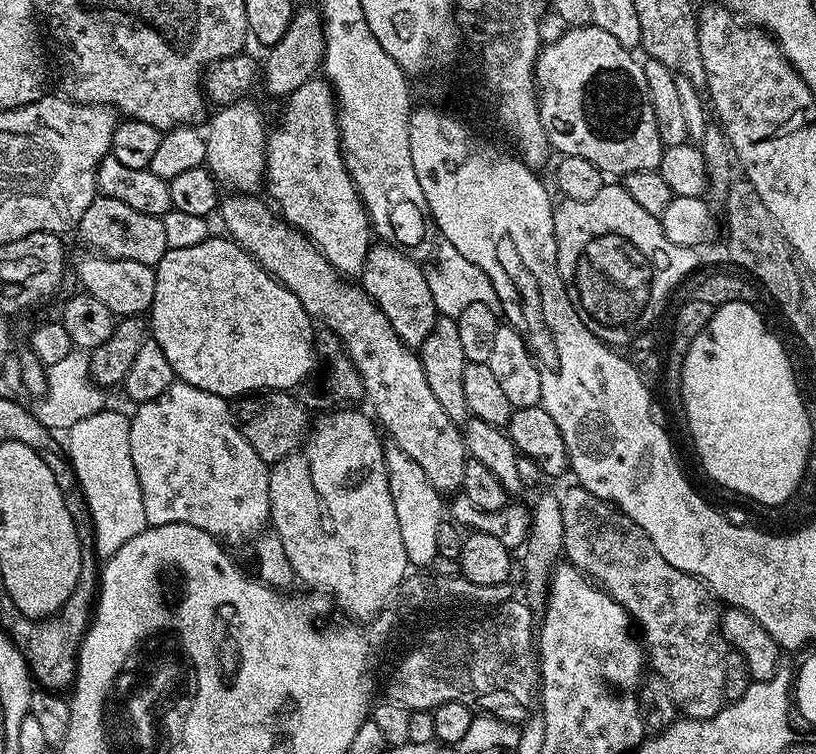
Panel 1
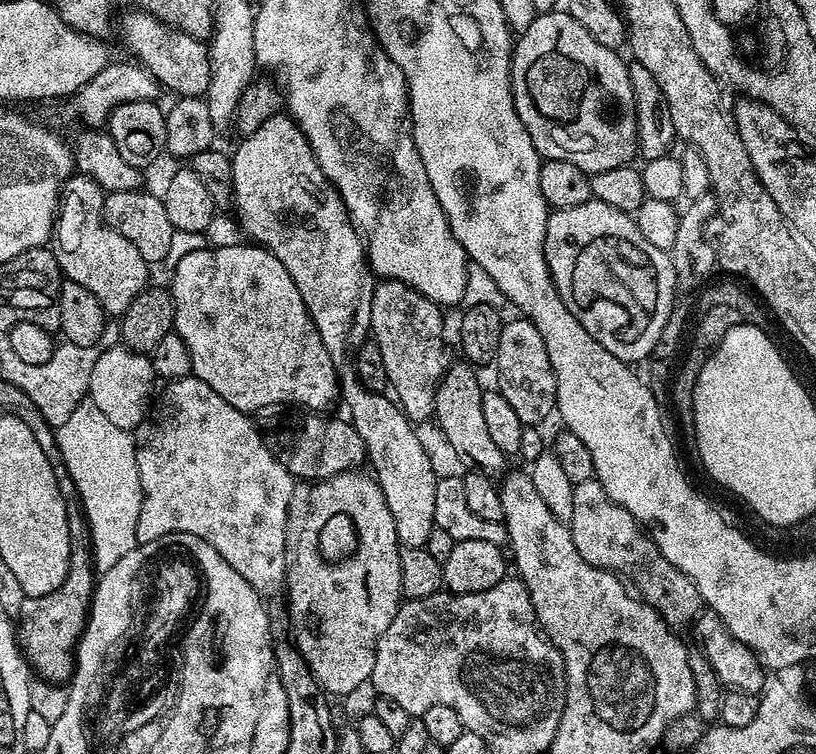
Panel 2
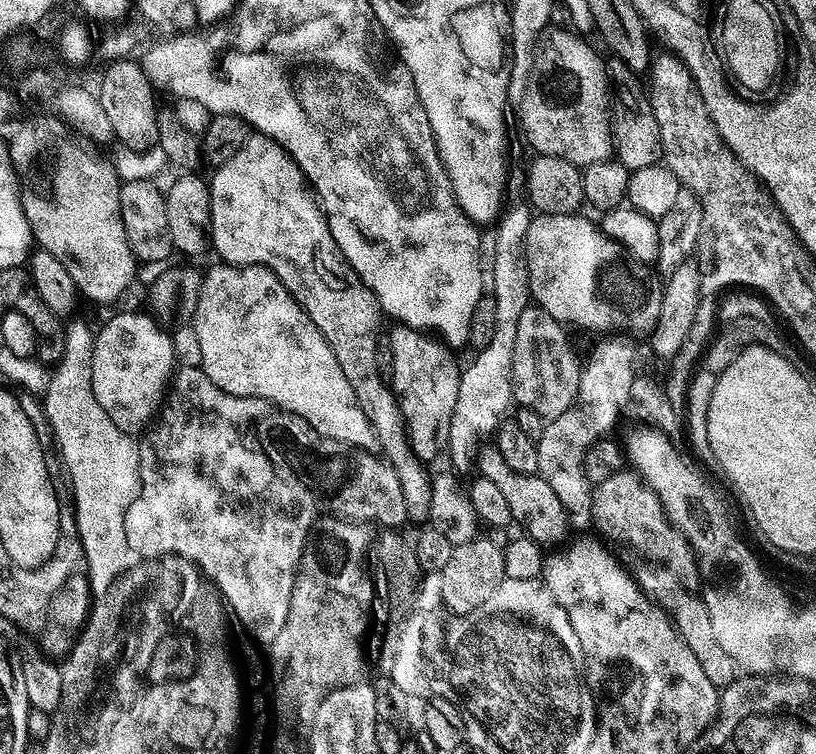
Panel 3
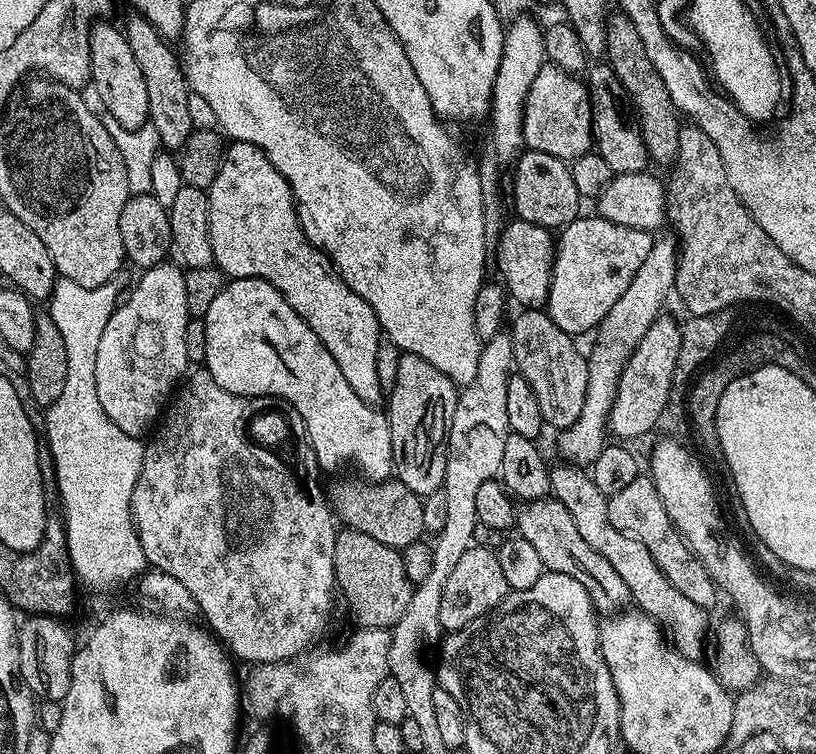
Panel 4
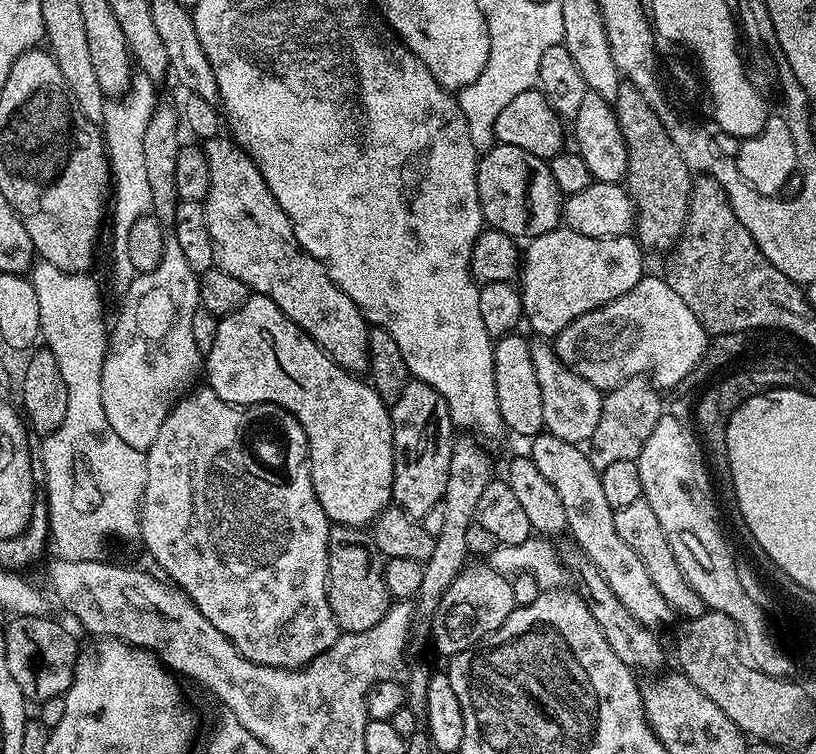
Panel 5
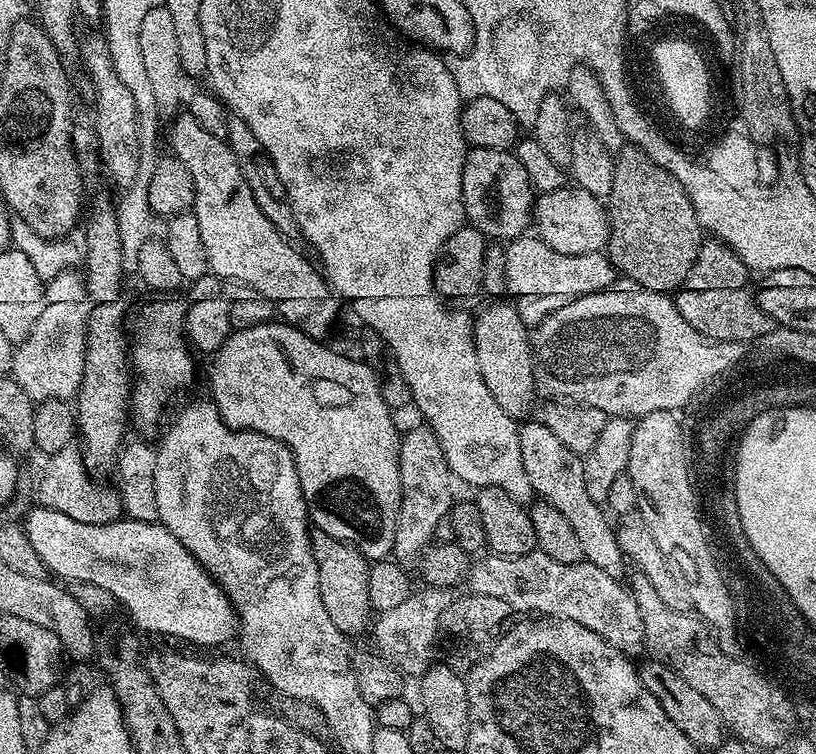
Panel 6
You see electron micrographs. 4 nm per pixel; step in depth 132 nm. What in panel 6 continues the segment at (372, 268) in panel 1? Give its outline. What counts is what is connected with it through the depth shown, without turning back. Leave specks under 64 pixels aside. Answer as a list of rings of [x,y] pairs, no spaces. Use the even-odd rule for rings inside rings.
[[[417,423],[417,428],[406,431],[400,437],[400,509],[398,522],[394,530],[392,556],[399,563],[408,566],[419,561],[422,553],[433,543],[434,528],[447,517],[454,508],[452,502],[452,484],[454,477],[446,462],[446,454],[427,424]]]

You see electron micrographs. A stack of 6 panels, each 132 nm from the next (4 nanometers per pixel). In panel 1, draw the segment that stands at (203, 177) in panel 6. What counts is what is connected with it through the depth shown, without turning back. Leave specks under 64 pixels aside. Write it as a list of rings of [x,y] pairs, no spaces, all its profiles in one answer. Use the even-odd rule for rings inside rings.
[[[313,78],[302,82],[286,98],[288,104],[280,116],[280,125],[276,132],[269,131],[268,163],[266,165],[266,192],[272,195],[271,203],[278,209],[279,215],[292,228],[297,228],[315,244],[316,249],[336,267],[345,278],[359,277],[364,269],[366,254],[374,244],[374,229],[368,219],[368,212],[360,200],[358,190],[344,165],[344,154],[340,150],[340,129],[338,127],[338,109],[334,103],[332,85],[324,78]],[[395,446],[385,447],[384,461],[390,482],[390,498],[394,498],[394,514],[398,514],[398,530],[402,533],[402,547],[406,549],[409,565],[424,570],[435,565],[438,556],[438,526],[446,516],[446,500],[426,478],[422,466],[406,454],[406,450]]]

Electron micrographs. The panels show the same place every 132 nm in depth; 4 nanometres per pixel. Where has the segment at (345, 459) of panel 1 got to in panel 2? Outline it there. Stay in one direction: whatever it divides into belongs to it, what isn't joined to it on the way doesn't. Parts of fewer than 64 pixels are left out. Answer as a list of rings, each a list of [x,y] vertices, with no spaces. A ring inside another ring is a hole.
[[[353,470],[331,476],[329,480],[297,483],[296,489],[292,491],[292,501],[286,522],[286,562],[288,563],[288,575],[286,577],[288,600],[286,599],[286,607],[288,619],[292,622],[290,635],[296,641],[302,658],[306,658],[306,662],[320,687],[333,697],[348,696],[351,692],[358,691],[363,684],[367,685],[371,681],[376,647],[382,638],[382,634],[386,634],[386,626],[390,626],[390,622],[394,622],[394,614],[400,609],[402,603],[401,546],[394,526],[394,514],[390,514],[390,506],[386,506],[386,498],[382,494],[380,485],[367,471],[365,472],[364,470]]]

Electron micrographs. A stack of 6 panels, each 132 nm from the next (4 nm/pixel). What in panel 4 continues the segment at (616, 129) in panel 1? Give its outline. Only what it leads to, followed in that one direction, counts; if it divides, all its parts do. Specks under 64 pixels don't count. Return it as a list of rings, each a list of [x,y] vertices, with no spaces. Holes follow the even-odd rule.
[[[555,66],[538,70],[530,94],[526,94],[524,143],[531,151],[554,154],[554,158],[565,162],[593,151],[592,103],[588,97],[588,85],[579,75]]]

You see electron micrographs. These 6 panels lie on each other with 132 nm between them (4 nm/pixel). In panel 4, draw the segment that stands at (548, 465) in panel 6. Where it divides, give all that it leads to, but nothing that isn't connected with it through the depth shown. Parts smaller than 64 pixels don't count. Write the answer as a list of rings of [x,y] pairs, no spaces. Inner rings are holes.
[[[572,462],[558,464],[560,465],[557,468],[555,465],[551,469],[551,495],[560,500],[562,506],[566,506],[566,510],[570,510],[570,518],[574,518],[574,526],[578,526],[582,538],[586,538],[586,543],[594,550],[598,550],[598,554],[602,554],[602,558],[606,558],[606,562],[610,562],[614,570],[618,570],[622,582],[626,582],[626,590],[630,590],[632,604],[666,629],[676,651],[683,656],[689,656],[692,660],[700,660],[704,652],[704,635],[707,632],[709,635],[710,632],[709,609],[694,606],[694,602],[690,602],[686,594],[681,594],[674,586],[670,586],[666,574],[662,574],[658,562],[650,558],[650,550],[646,550],[642,542],[610,526],[608,497],[602,494],[602,490],[598,490],[598,486],[594,486],[591,475],[583,467]]]

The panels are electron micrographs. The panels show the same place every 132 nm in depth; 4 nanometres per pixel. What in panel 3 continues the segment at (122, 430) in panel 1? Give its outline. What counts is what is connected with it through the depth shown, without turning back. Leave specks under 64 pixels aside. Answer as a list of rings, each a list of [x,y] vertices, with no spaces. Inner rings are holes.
[[[80,318],[73,319],[65,327],[64,357],[55,365],[51,373],[47,391],[42,396],[42,407],[48,419],[48,425],[52,427],[56,446],[60,449],[60,457],[64,459],[68,476],[72,479],[78,534],[84,547],[83,563],[88,564],[86,581],[93,593],[103,594],[111,588],[112,583],[122,573],[133,568],[138,562],[136,552],[130,550],[130,542],[126,542],[124,523],[126,510],[130,510],[134,498],[140,493],[140,446],[131,435],[123,433],[114,426],[114,422],[110,420],[94,396],[94,390],[91,388],[93,339],[93,333],[91,331],[88,333],[87,326],[80,321]]]

